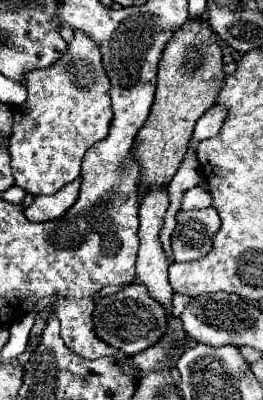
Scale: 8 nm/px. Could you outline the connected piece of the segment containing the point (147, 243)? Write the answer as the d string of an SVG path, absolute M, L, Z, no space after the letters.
M150 189L148 195L142 199L140 203L140 209L138 209L138 217L140 217L140 229L138 229L138 237L140 237L140 251L138 251L138 261L136 261L136 277L138 281L148 289L150 297L156 299L164 309L166 309L166 315L168 315L168 329L166 333L172 331L170 327L170 321L172 321L172 287L168 283L168 259L166 259L166 253L164 253L164 247L160 243L160 229L164 225L164 211L168 207L168 193L166 189Z

